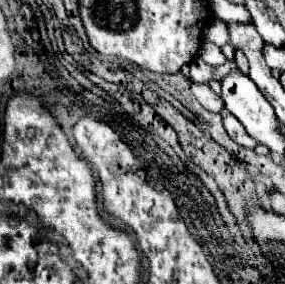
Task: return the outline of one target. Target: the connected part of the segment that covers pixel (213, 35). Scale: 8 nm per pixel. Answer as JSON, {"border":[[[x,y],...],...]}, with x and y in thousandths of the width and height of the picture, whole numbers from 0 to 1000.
{"border":[[[782,77],[726,85],[712,127],[719,127],[719,141],[733,141],[733,148],[747,148],[747,155],[761,155],[761,162],[789,162],[789,155],[804,148],[796,106],[789,106],[789,85],[782,85]]]}

